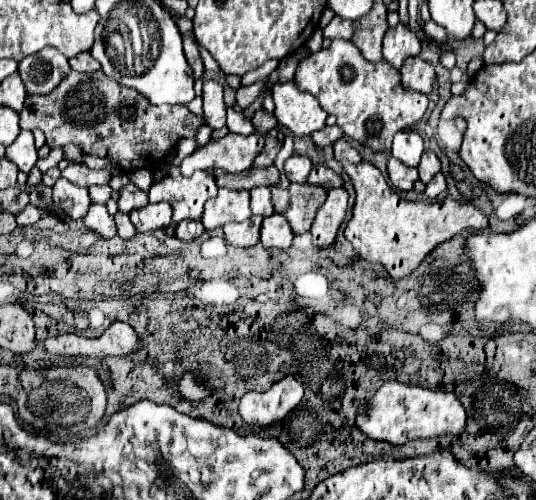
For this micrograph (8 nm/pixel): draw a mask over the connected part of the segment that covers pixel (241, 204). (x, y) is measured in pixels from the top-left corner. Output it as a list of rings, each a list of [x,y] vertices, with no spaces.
[[[220,189],[214,199],[208,199],[204,205],[202,225],[206,229],[218,229],[232,221],[244,221],[250,213],[250,195],[248,191],[232,191],[232,189]]]

